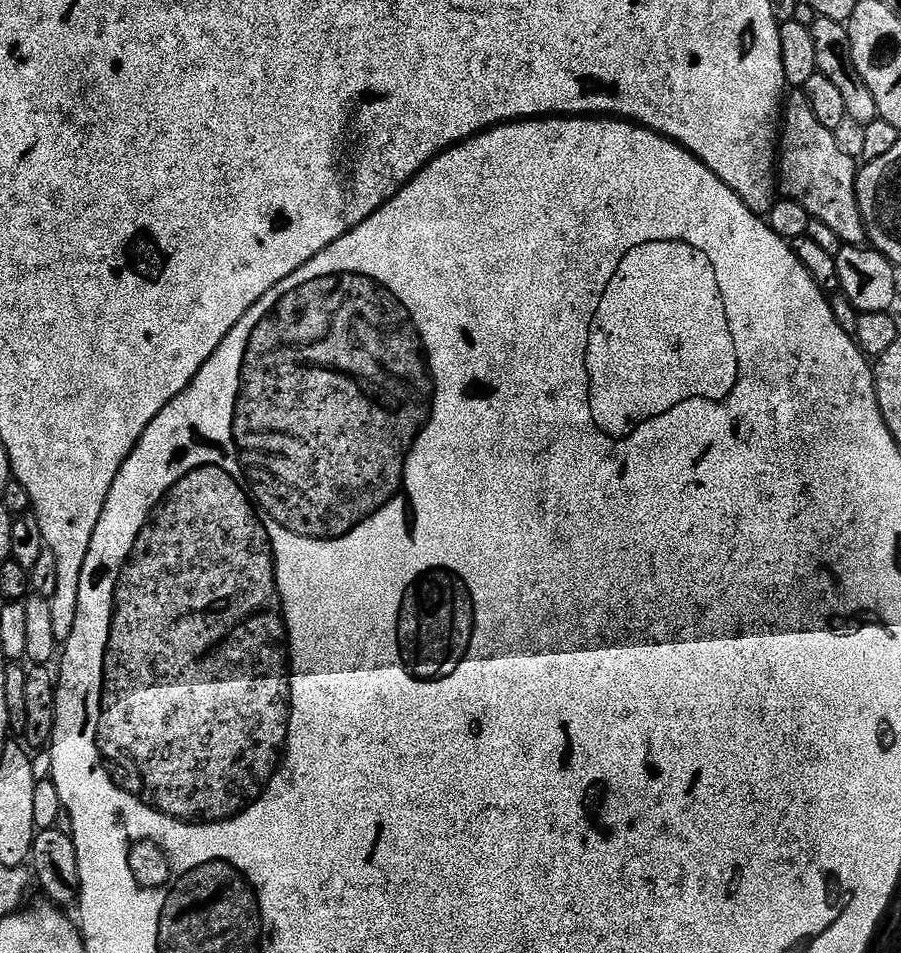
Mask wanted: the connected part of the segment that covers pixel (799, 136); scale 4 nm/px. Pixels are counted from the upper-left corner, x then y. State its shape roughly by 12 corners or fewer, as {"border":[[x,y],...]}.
{"border":[[791,91],[778,188],[841,245],[868,235],[858,164]]}

